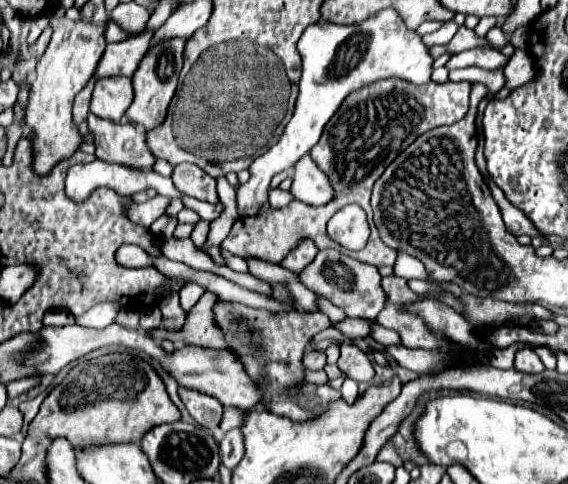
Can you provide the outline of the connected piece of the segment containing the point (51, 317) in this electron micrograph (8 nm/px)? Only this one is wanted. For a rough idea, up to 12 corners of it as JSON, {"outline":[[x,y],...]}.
{"outline":[[48,312],[44,326],[74,324],[76,318],[66,312]]}

